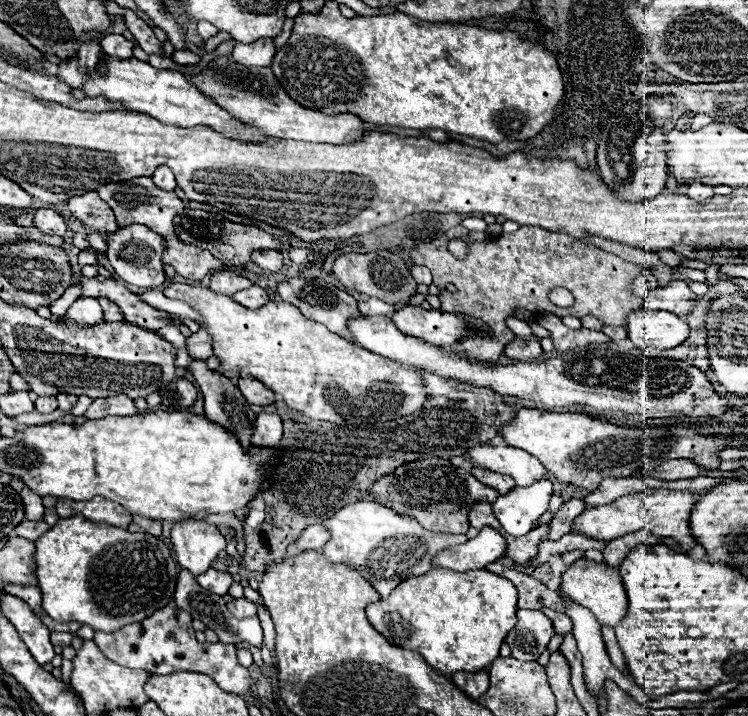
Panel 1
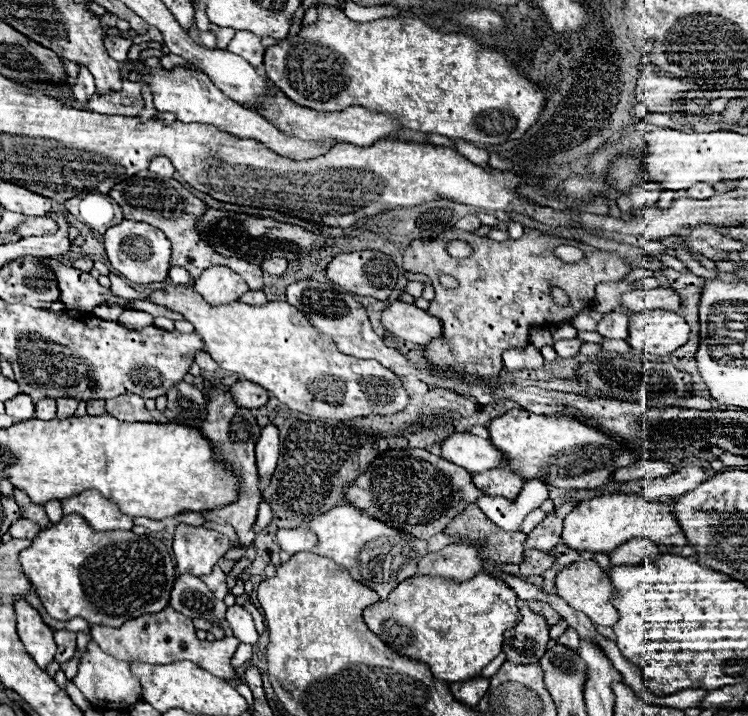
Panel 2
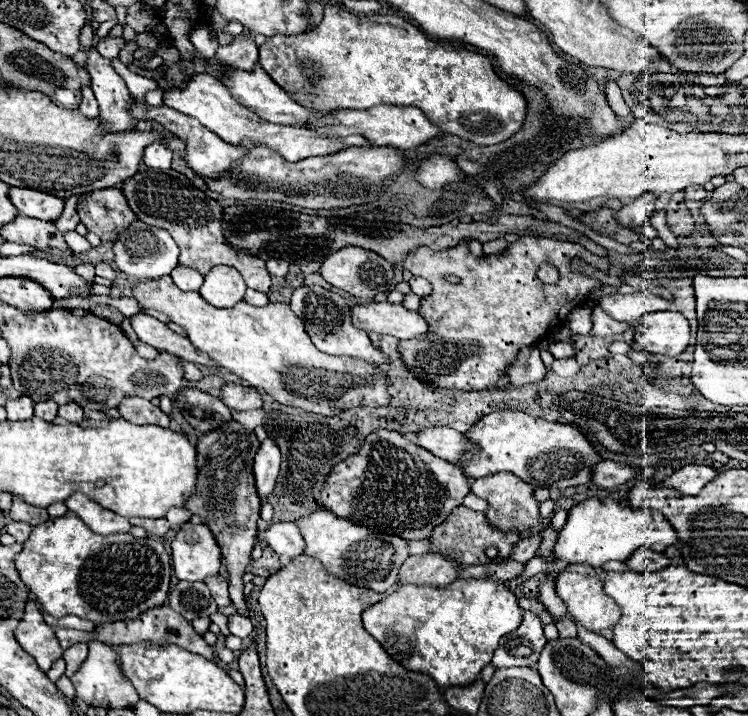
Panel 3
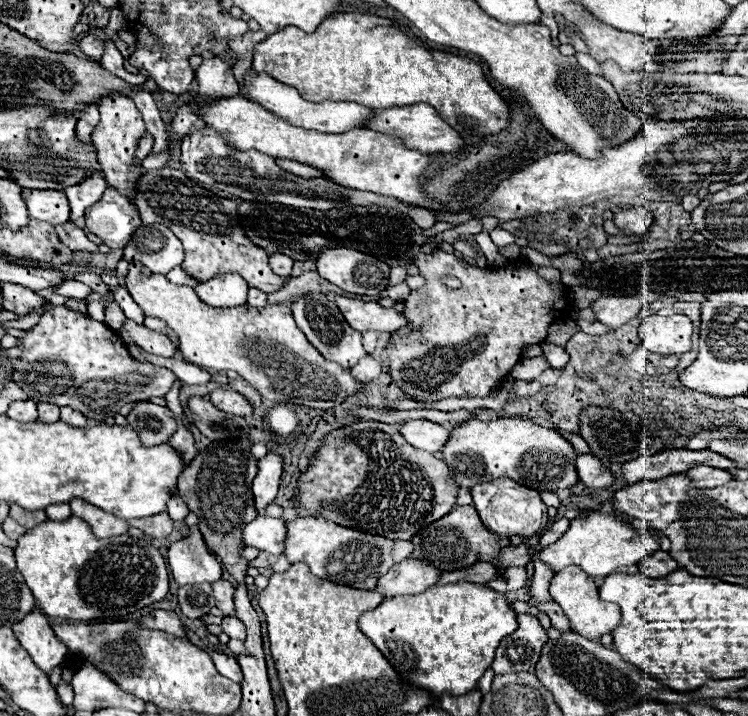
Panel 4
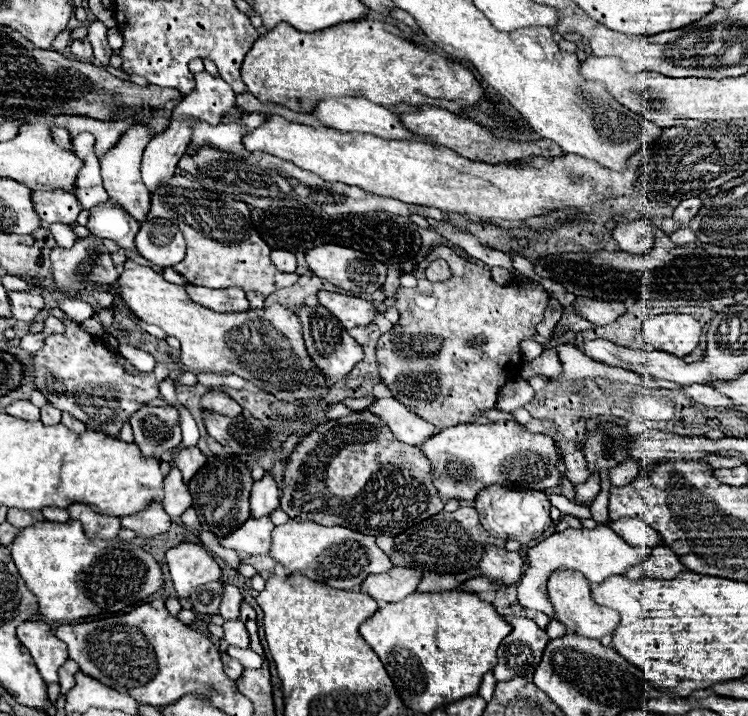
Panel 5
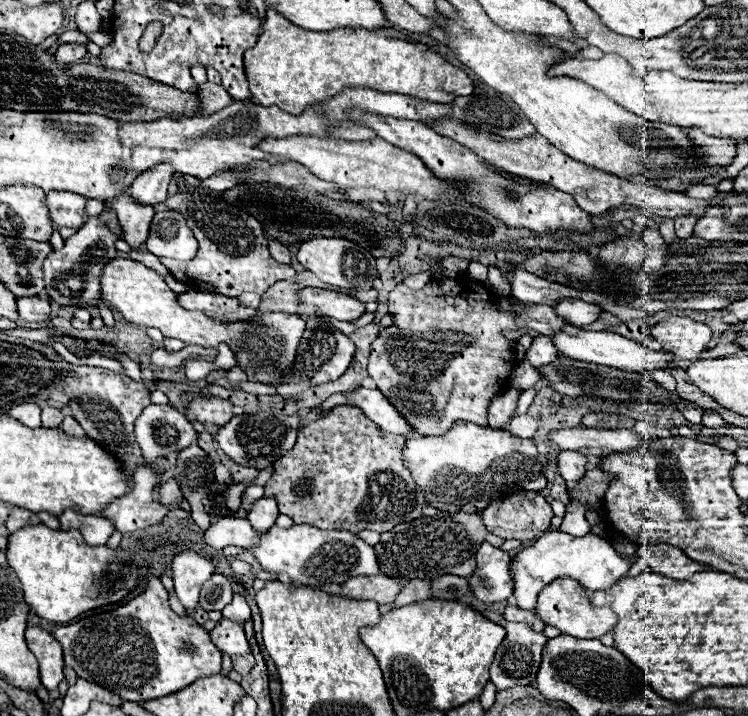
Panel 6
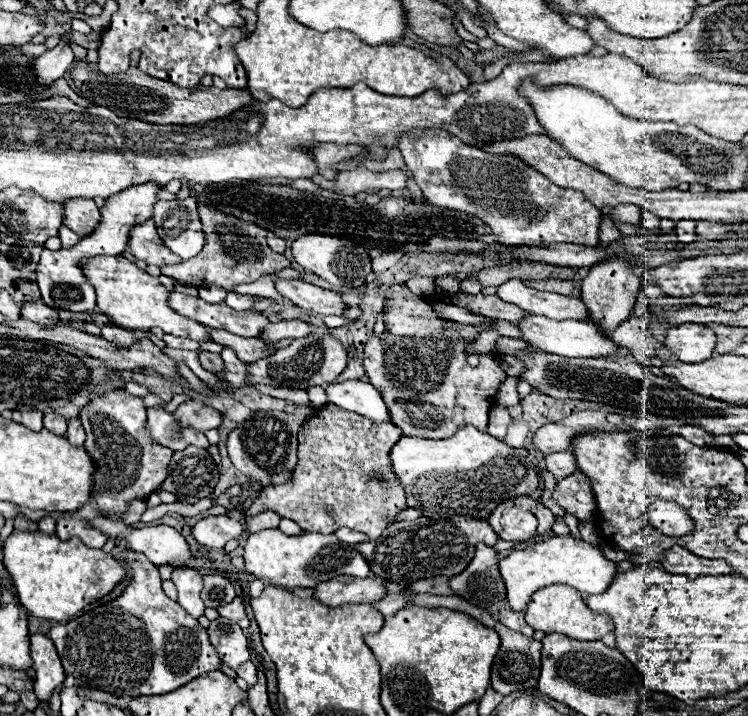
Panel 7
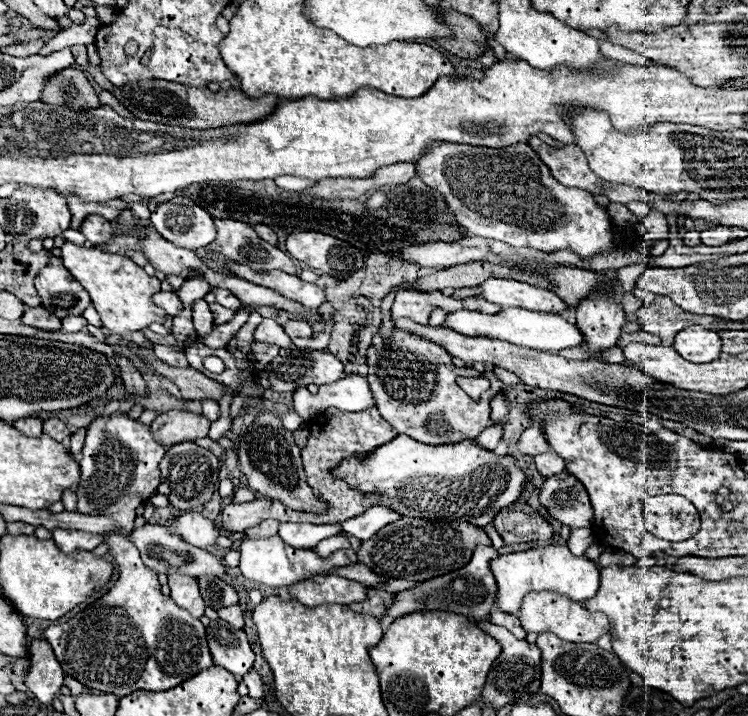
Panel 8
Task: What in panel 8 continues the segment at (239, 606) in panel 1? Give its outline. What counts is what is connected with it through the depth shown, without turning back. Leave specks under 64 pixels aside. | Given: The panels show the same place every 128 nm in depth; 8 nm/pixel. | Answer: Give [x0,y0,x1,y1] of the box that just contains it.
[206,620,254,676]

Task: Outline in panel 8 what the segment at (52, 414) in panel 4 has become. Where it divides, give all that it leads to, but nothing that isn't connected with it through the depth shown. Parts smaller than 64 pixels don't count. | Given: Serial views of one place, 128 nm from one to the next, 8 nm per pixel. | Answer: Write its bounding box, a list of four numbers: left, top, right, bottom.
[44,418,70,442]

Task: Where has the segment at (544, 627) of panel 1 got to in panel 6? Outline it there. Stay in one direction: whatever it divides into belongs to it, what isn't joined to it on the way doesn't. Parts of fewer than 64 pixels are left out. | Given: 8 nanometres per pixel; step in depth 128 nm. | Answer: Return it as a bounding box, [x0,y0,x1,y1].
[470,604,548,690]

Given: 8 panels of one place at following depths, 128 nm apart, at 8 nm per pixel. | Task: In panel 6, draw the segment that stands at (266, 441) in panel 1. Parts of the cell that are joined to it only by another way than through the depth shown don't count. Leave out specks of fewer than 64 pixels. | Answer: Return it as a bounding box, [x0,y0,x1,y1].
[248,496,278,530]

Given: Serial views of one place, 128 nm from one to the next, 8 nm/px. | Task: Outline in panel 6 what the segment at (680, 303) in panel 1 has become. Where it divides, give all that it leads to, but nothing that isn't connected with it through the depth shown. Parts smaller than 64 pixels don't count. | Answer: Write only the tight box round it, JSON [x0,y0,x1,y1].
[554,298,604,326]

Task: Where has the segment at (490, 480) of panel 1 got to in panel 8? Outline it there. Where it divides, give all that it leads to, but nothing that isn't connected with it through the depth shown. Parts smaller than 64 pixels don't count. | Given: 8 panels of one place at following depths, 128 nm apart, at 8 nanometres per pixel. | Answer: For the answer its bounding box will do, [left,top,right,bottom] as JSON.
[494,502,552,544]

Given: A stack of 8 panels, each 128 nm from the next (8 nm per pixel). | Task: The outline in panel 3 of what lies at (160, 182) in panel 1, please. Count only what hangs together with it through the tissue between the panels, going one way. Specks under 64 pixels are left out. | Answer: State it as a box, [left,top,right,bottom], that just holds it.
[144,142,172,170]

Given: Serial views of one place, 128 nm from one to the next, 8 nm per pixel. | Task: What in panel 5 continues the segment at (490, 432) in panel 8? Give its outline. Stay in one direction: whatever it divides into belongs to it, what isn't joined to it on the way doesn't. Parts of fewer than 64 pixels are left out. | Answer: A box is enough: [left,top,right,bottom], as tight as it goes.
[496,380,534,412]

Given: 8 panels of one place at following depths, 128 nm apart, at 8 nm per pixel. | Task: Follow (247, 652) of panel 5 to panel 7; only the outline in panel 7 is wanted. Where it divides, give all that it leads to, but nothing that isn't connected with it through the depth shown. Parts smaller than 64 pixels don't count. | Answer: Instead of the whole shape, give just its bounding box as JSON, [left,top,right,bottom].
[236,660,256,686]

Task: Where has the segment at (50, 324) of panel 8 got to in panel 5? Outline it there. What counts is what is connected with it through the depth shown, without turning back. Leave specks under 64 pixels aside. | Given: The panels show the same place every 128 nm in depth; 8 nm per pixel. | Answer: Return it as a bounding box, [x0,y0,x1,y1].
[8,292,44,322]

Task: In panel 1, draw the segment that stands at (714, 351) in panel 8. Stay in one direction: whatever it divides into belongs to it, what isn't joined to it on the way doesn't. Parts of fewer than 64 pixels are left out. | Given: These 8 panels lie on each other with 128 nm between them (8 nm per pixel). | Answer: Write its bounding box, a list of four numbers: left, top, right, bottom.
[626,308,690,350]

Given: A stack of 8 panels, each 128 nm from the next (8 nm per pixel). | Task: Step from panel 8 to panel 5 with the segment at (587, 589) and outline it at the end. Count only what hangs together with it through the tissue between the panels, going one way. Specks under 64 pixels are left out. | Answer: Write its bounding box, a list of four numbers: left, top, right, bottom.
[518,524,652,620]

